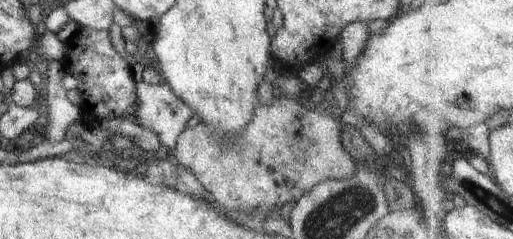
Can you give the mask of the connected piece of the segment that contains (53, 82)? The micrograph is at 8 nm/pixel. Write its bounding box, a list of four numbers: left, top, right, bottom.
[45,59,83,142]

